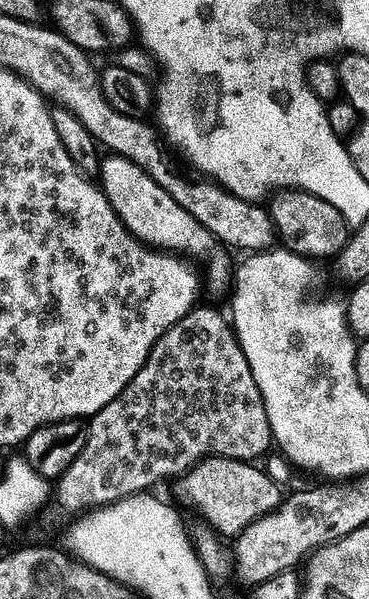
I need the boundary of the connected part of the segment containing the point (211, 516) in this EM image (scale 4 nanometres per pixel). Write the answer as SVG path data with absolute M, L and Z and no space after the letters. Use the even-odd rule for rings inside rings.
M212 456L198 462L188 474L174 483L175 494L188 502L202 521L220 536L238 536L255 521L273 513L285 499L280 483L267 475L266 469L249 462L238 462L232 458Z

